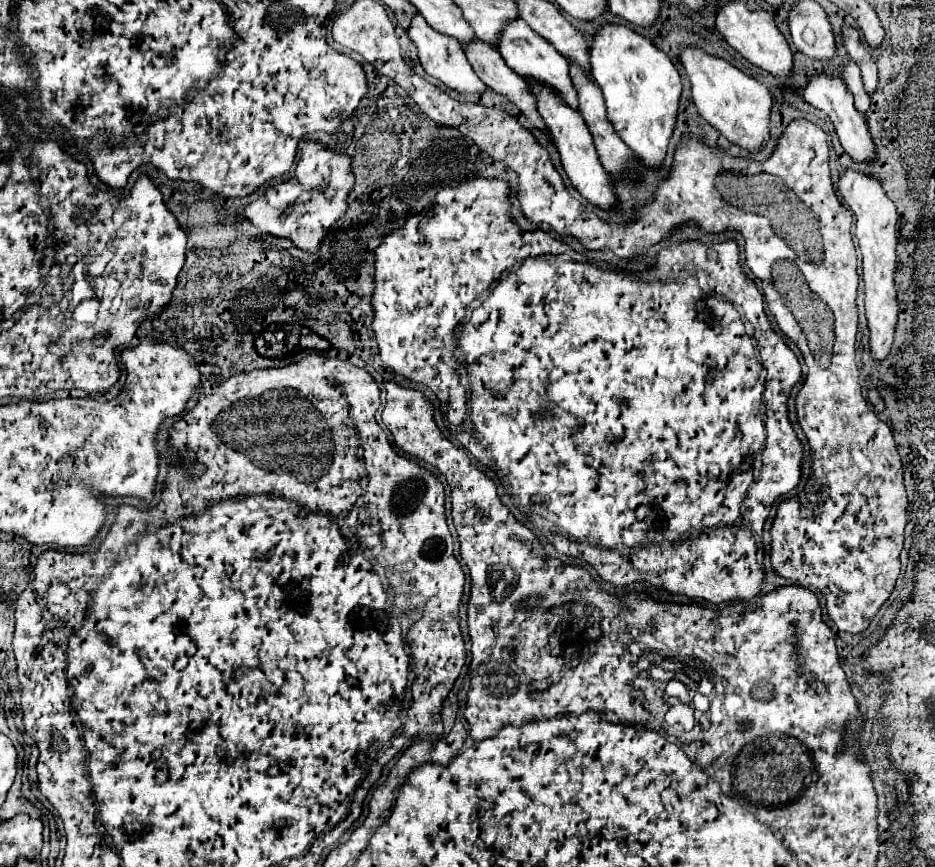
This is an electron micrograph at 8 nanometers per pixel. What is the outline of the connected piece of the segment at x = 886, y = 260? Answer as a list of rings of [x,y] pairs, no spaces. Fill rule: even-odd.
[[[848,170],[838,182],[838,190],[856,216],[856,236],[862,252],[862,276],[864,276],[864,292],[866,292],[866,318],[870,330],[870,352],[876,362],[882,362],[890,354],[894,342],[894,328],[898,322],[898,300],[894,288],[898,212],[894,202],[882,190],[882,184],[872,176],[864,176],[860,172]]]

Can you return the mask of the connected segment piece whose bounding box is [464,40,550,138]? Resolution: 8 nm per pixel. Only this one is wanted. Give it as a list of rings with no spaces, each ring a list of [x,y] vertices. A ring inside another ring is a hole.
[[[482,40],[468,44],[464,50],[466,50],[468,62],[472,64],[478,78],[488,88],[506,96],[510,102],[514,102],[518,106],[518,110],[532,122],[532,126],[542,130],[550,138],[550,134],[544,126],[544,120],[536,112],[536,96],[532,94],[532,90],[528,90],[526,80],[520,78],[512,68],[506,66],[506,62],[500,58],[500,52]]]

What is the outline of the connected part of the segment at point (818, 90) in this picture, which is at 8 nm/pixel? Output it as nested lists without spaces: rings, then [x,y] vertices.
[[[824,74],[812,76],[810,84],[804,90],[804,100],[810,106],[814,106],[814,108],[818,108],[818,110],[828,114],[828,118],[832,120],[832,124],[836,128],[836,134],[840,138],[840,144],[842,144],[844,152],[854,162],[864,164],[864,162],[870,162],[870,160],[876,158],[876,146],[874,146],[874,140],[872,140],[870,130],[866,126],[866,118],[856,110],[854,98],[852,98],[852,94],[848,92],[848,88],[844,86],[844,82],[840,78],[830,78],[830,76],[824,76]]]

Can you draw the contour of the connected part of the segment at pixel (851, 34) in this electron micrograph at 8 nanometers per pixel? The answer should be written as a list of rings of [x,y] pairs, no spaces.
[[[844,26],[842,28],[842,36],[844,36],[844,46],[850,54],[850,58],[860,66],[862,70],[862,78],[864,78],[864,88],[868,94],[876,92],[878,88],[878,70],[876,70],[876,62],[874,58],[868,54],[864,40],[860,36],[860,32],[856,28]]]

